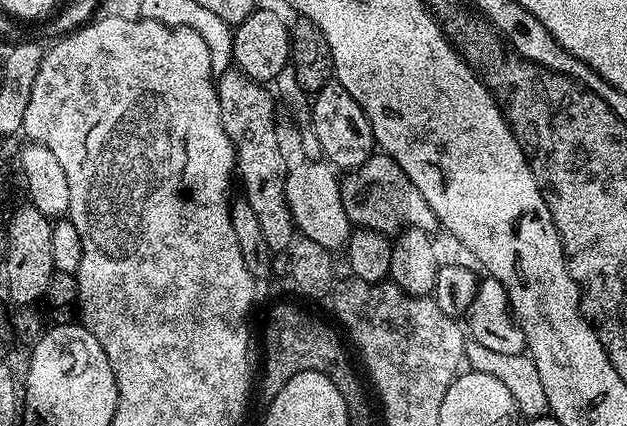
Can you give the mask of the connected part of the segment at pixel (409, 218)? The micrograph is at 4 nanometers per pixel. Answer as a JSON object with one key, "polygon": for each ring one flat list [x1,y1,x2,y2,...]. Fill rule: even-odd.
{"polygon":[[375,154,368,158,358,168,351,168,341,177,340,180,340,202,344,202,344,214,348,214,351,225,359,228,371,228,377,232,397,234,408,228,419,228,428,233,433,233,439,227,436,214,428,202,424,202,424,194,412,186,408,174,400,170,398,163,391,156]]}

